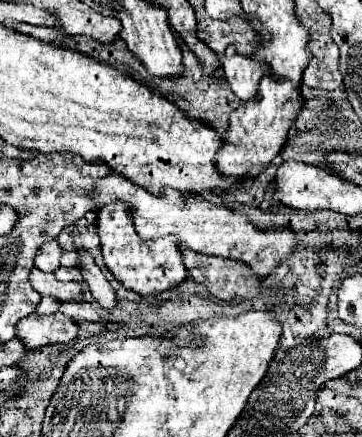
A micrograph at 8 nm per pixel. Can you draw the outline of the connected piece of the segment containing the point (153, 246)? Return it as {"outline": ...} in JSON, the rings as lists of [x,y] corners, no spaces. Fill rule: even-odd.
{"outline":[[[111,203],[105,205],[97,213],[97,233],[101,239],[101,251],[105,267],[119,279],[127,289],[133,289],[141,293],[143,297],[157,295],[169,287],[175,287],[187,277],[181,251],[179,251],[179,239],[177,237],[161,237],[155,241],[145,241],[135,233],[135,225],[131,225],[131,209],[127,205]]]}

